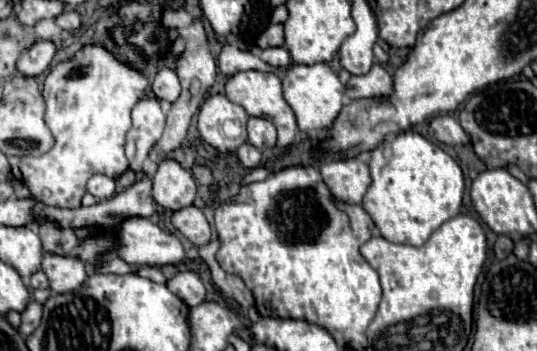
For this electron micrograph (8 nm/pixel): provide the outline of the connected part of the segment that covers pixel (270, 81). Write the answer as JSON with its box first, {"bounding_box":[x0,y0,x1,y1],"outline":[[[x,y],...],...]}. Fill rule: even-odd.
{"bounding_box":[226,71,296,147],"outline":[[[242,71],[234,77],[228,79],[226,83],[226,95],[232,103],[238,103],[246,109],[248,115],[252,117],[268,117],[272,119],[272,123],[278,129],[278,145],[286,147],[294,141],[296,135],[296,117],[294,111],[290,109],[290,105],[286,103],[284,95],[282,95],[282,79],[274,73],[260,73],[260,71]]]}

